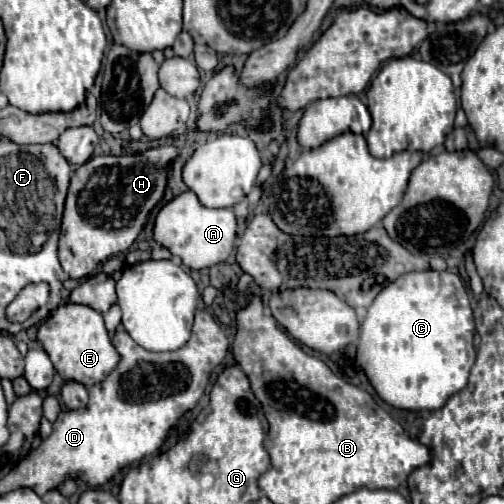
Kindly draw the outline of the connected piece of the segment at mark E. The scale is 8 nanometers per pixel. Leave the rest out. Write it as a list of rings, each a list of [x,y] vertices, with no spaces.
[[[66,302],[56,308],[54,314],[38,328],[38,342],[50,356],[56,372],[64,380],[76,380],[86,388],[92,388],[96,382],[102,382],[120,362],[120,354],[110,342],[102,314],[90,306]]]

